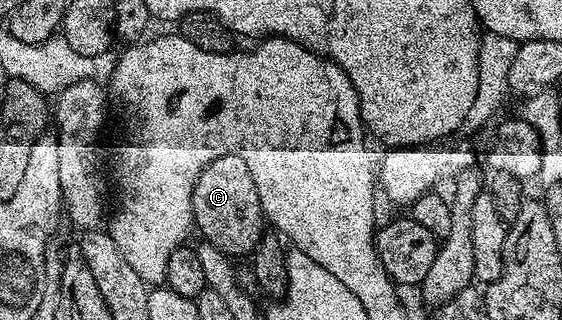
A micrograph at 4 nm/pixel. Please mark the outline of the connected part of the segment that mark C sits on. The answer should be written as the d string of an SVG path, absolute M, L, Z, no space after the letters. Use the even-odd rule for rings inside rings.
M223 154L199 174L193 187L193 223L196 231L205 235L204 243L223 250L230 258L248 257L255 250L263 234L263 213L251 166L243 158Z

